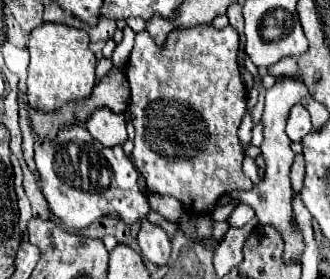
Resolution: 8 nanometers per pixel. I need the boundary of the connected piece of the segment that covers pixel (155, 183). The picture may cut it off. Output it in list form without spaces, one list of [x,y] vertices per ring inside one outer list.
[[[197,25],[167,35],[163,45],[157,45],[147,31],[137,33],[135,47],[127,61],[127,79],[131,87],[131,119],[135,125],[133,161],[145,177],[149,191],[171,195],[179,201],[189,201],[197,213],[211,213],[219,197],[231,189],[249,191],[253,183],[243,175],[243,147],[237,135],[243,115],[247,113],[245,87],[239,75],[239,35],[227,25],[213,29],[211,25]]]

